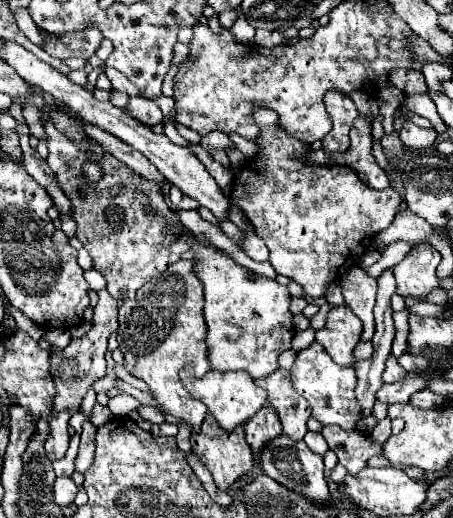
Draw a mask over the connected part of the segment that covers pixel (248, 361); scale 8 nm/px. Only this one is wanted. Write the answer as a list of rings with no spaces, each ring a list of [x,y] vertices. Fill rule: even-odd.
[[[172,225],[172,233],[174,233],[174,237],[176,239],[188,239],[188,237],[194,237],[194,243],[192,243],[192,251],[196,253],[196,257],[194,257],[194,273],[196,273],[196,277],[202,281],[202,285],[204,285],[204,299],[206,299],[206,303],[204,303],[204,319],[206,319],[206,325],[208,325],[208,333],[206,333],[206,343],[208,343],[208,363],[210,363],[210,369],[214,369],[214,371],[246,371],[252,379],[260,379],[260,377],[266,377],[266,375],[270,375],[270,373],[274,373],[276,371],[276,359],[278,359],[278,355],[282,353],[282,351],[288,351],[292,345],[290,345],[290,341],[292,341],[292,337],[294,337],[294,325],[292,325],[292,313],[290,313],[290,293],[288,293],[288,289],[284,287],[284,285],[280,285],[280,283],[276,283],[274,279],[268,279],[268,277],[262,277],[262,275],[254,275],[254,273],[250,273],[246,267],[240,267],[238,263],[234,263],[228,255],[224,255],[220,249],[216,249],[210,241],[206,241],[204,237],[196,237],[192,231],[188,231],[186,227],[180,227],[180,225]]]

